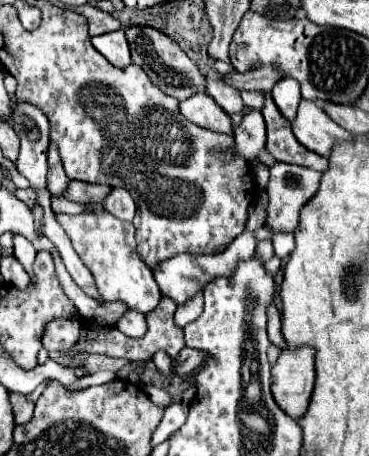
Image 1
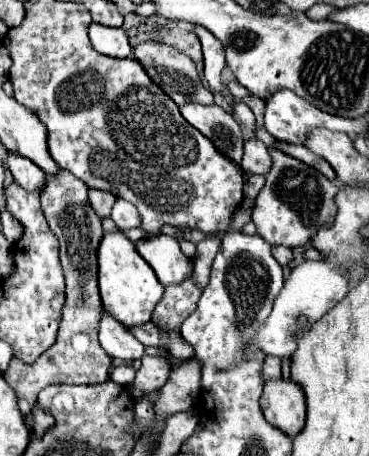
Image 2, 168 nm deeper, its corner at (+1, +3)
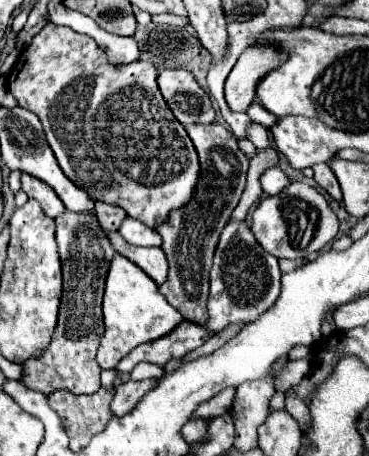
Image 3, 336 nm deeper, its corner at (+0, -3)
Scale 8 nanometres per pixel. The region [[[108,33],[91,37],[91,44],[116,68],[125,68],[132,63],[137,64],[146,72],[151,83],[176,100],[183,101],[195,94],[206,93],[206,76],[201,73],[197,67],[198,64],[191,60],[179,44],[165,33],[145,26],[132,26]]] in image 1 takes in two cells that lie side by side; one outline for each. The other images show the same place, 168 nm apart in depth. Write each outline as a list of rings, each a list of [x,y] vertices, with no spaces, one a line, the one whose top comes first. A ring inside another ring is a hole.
[[[132,26],[124,31],[129,43],[132,63],[143,68],[151,83],[154,83],[164,94],[183,101],[195,94],[206,93],[206,76],[175,40],[151,27]]]
[[[124,29],[108,33],[91,37],[91,44],[95,50],[116,68],[125,68],[128,64],[132,64],[129,43],[127,43]]]

